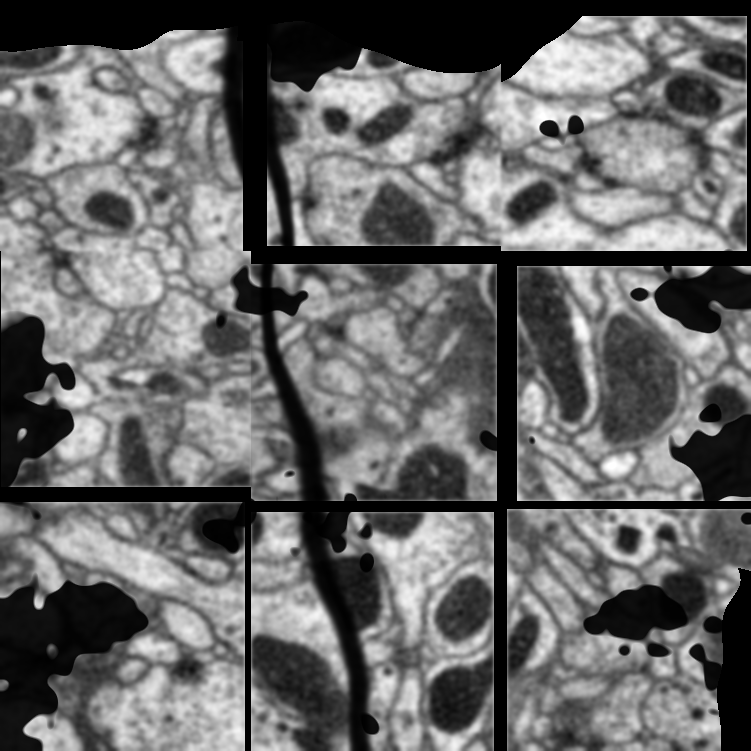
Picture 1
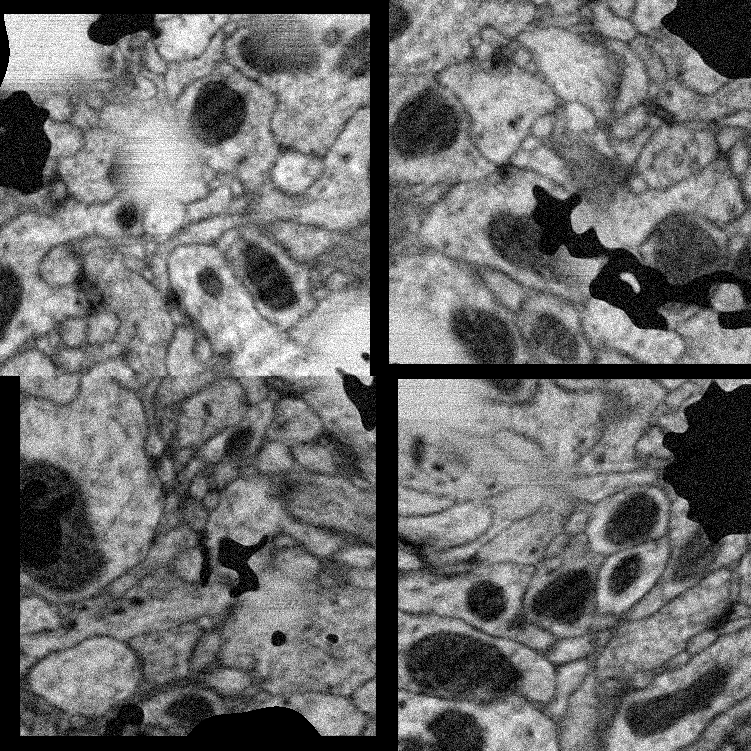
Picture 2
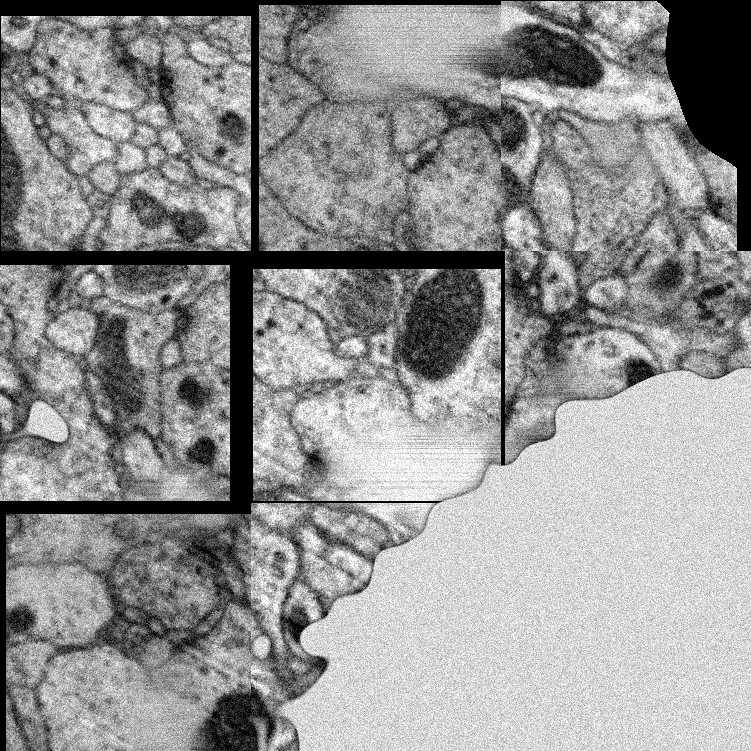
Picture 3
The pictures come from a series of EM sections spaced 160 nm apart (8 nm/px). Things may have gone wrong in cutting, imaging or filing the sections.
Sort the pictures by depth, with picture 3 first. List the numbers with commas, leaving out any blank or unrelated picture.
3, 1, 2

